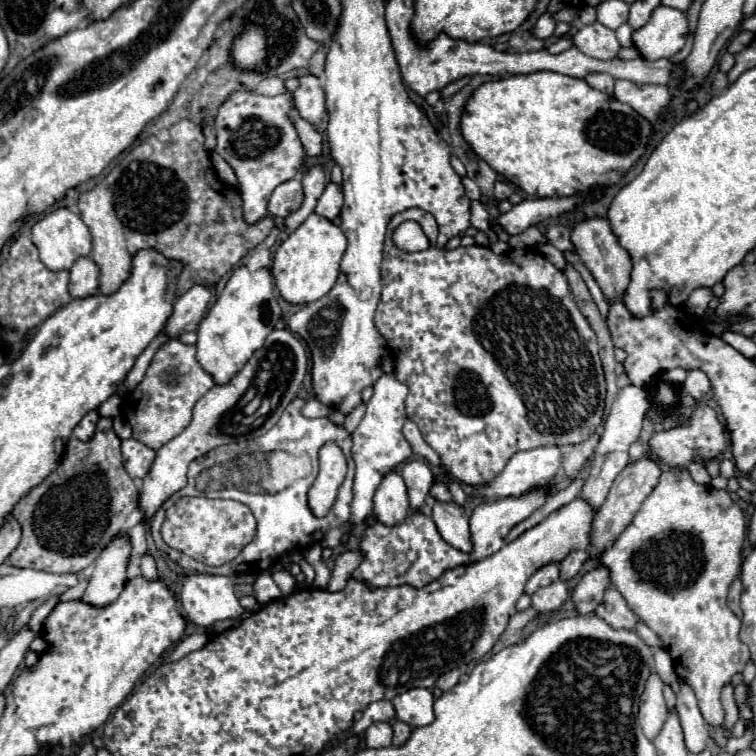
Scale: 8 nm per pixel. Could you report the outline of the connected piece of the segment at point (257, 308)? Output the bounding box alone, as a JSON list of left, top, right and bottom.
[198,266,280,384]

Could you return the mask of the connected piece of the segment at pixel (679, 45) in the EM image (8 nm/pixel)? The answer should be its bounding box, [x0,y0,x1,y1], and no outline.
[634,6,688,60]

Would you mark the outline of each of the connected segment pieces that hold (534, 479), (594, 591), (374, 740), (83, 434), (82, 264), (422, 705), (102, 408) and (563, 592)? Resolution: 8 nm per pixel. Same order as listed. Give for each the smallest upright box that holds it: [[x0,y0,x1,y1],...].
[[480,446,562,500],[572,566,610,614],[366,722,392,748],[74,410,100,440],[70,256,98,296],[392,688,434,728],[98,394,122,418],[532,580,568,612]]

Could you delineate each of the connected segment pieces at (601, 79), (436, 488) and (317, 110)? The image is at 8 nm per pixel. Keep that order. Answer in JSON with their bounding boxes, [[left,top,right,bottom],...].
[[584,72,614,96],[430,484,452,502],[294,74,326,126]]

